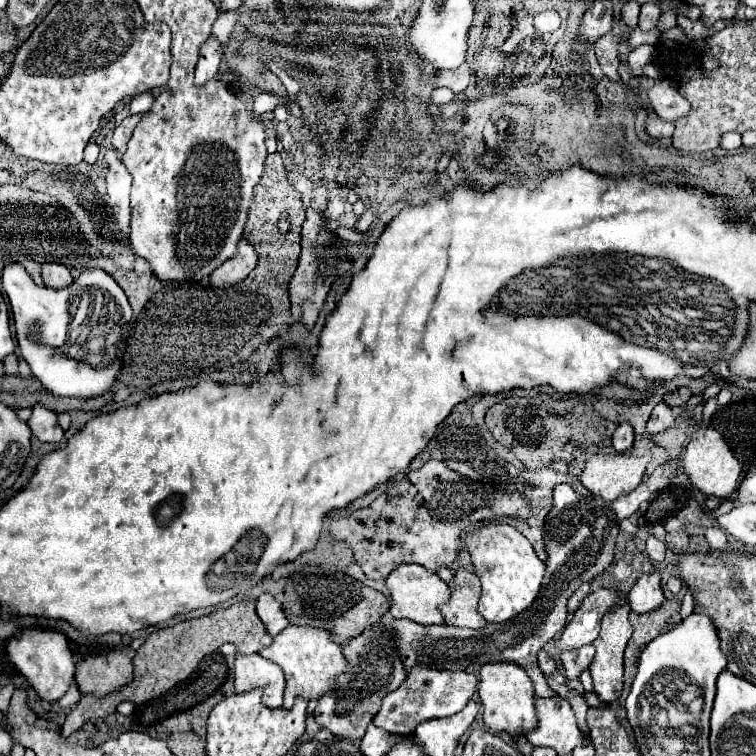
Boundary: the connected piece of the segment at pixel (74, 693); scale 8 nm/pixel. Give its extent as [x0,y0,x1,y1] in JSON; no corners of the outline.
[58,683,80,707]

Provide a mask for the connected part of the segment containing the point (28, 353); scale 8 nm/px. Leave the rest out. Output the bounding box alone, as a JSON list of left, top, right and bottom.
[2,263,132,399]

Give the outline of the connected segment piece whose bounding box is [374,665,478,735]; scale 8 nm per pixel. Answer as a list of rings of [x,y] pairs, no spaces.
[[[416,665],[406,681],[390,695],[384,697],[382,709],[374,717],[374,725],[386,729],[388,733],[396,735],[412,735],[416,725],[428,719],[438,719],[438,717],[448,717],[458,713],[468,699],[476,693],[478,677],[466,671],[438,671],[430,669],[424,665]]]

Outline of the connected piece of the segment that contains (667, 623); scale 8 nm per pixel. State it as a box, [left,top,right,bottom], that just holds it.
[624,599,680,693]

